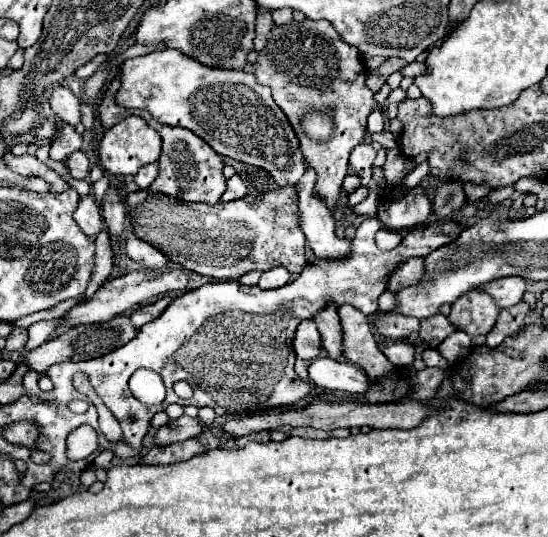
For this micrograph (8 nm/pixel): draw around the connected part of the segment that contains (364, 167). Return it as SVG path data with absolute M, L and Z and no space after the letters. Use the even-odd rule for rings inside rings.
M367 140L351 150L349 164L353 166L353 170L361 178L361 184L369 184L369 180L371 180L371 164L373 164L375 156L377 156L377 152L371 148L371 144Z

